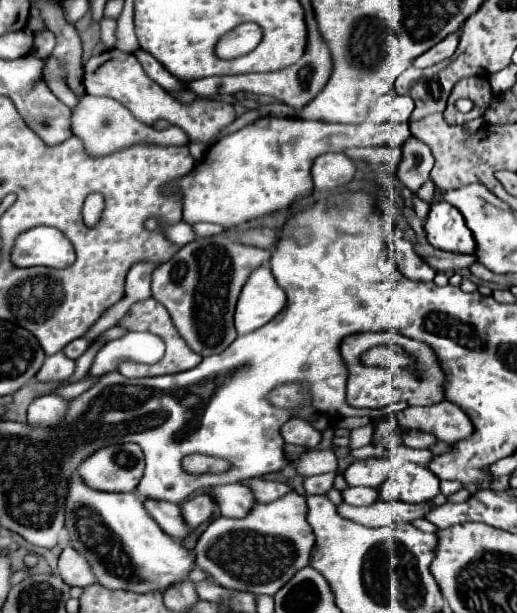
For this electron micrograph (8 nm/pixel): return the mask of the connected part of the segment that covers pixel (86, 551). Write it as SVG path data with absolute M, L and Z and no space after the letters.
M73 476L73 488L69 488L69 500L65 504L65 526L71 534L71 546L87 558L97 582L109 590L129 590L139 594L165 592L175 582L187 580L193 568L191 552L157 526L137 494L97 492L81 484L81 480Z

